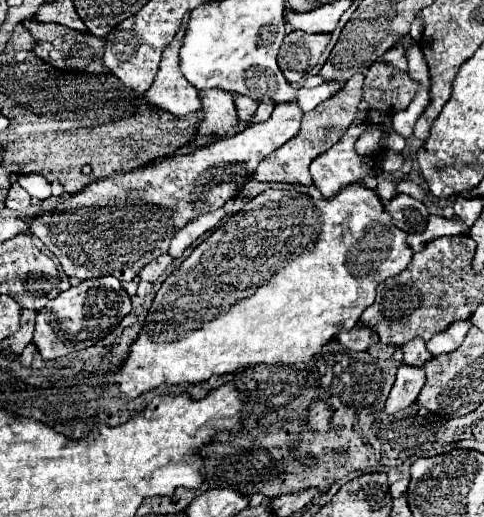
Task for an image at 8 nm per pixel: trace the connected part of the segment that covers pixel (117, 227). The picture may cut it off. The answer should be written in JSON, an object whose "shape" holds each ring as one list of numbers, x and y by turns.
{"shape":[[279,103,275,105,267,121,243,129,239,135,227,137,189,155,171,155,131,171,97,179,91,185,69,195,69,199,59,203,59,207,43,211,43,215,35,215,35,219,27,219,27,225,31,233,37,235,43,245,61,261,65,275,81,281,101,275,113,275,119,281,131,281,151,259,167,253,171,237,187,221,191,221,195,215,223,207,253,177,261,159,271,155,275,149,279,149,299,133,301,119,303,111,297,103]]}

